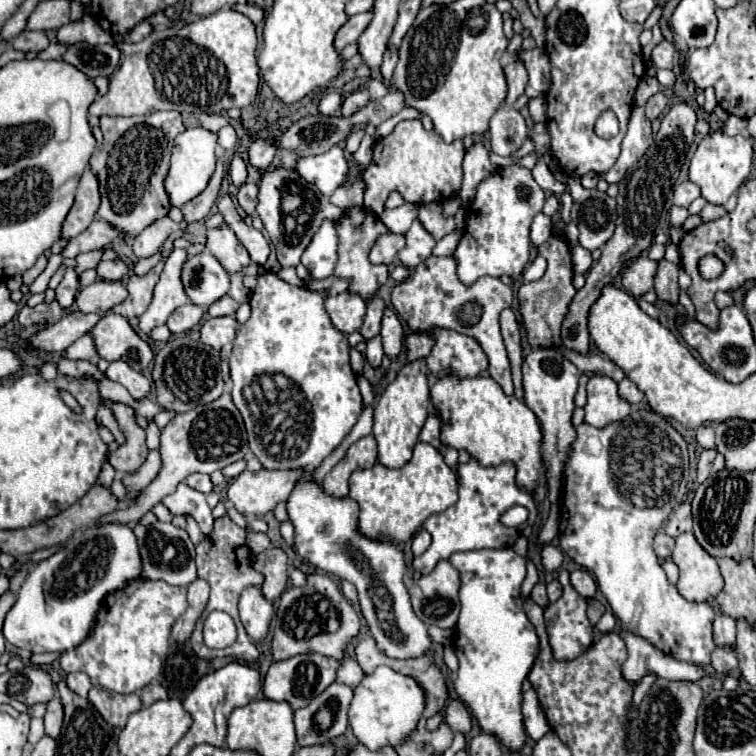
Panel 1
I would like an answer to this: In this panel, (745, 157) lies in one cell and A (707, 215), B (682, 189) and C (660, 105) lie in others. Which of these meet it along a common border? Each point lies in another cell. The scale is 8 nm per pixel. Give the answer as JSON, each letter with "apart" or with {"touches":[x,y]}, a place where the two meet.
{"A":{"touches":[715,204]},"B":{"touches":[695,185]},"C":"apart"}

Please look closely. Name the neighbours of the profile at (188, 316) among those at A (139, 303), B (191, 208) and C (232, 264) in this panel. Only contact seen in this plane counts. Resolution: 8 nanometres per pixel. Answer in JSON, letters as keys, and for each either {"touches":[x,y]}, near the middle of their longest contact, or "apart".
{"A":"apart","B":"apart","C":"apart"}

